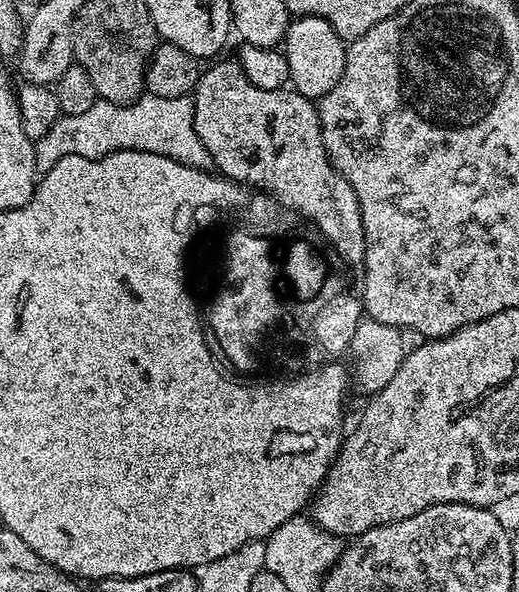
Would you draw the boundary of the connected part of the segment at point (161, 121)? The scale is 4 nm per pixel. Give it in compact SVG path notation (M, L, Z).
M148 93L128 106L96 100L89 112L59 117L53 128L35 142L35 169L46 172L57 164L57 160L67 156L105 158L118 150L144 150L157 156L169 156L198 170L210 171L211 157L205 152L205 144L201 144L201 136L197 136L197 128L193 128L194 107L190 97L166 98Z

